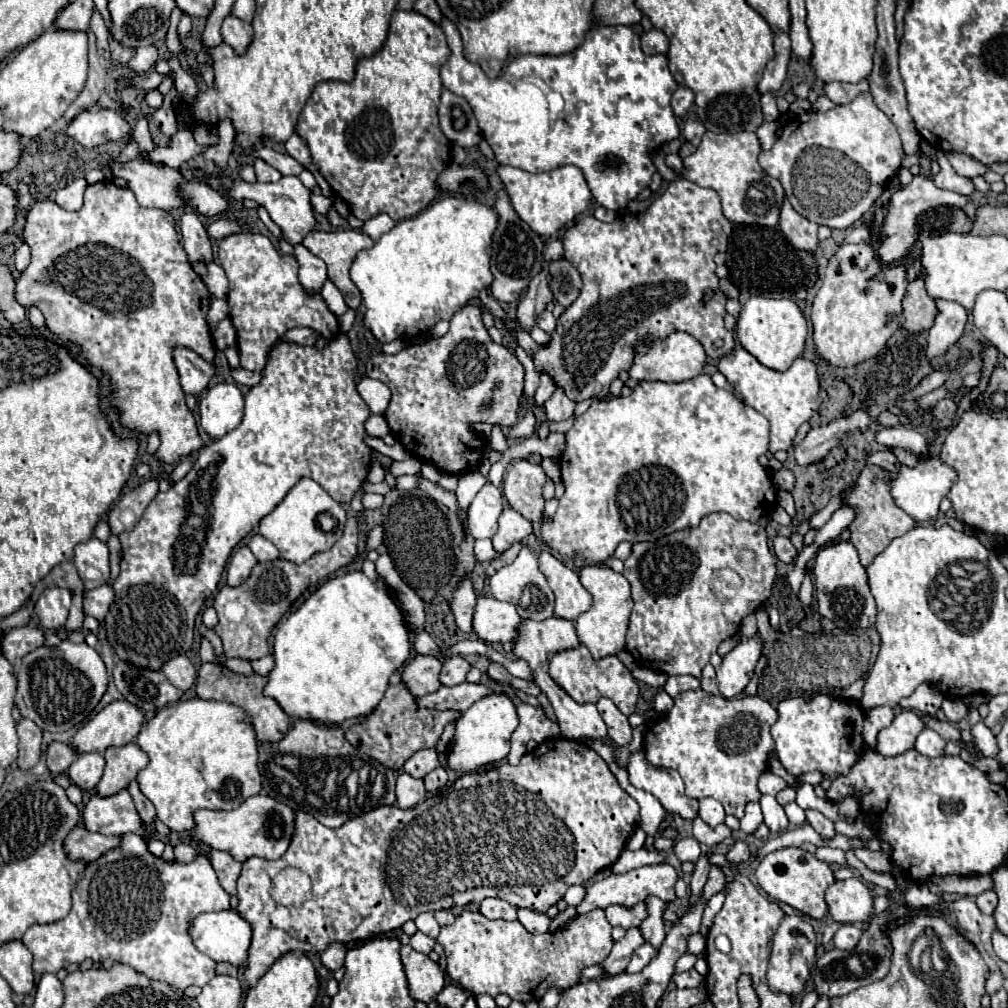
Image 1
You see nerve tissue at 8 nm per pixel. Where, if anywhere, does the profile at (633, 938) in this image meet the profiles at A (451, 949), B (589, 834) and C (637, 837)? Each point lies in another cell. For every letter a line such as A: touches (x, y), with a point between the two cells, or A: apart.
A: touches (608, 953)
B: apart
C: apart

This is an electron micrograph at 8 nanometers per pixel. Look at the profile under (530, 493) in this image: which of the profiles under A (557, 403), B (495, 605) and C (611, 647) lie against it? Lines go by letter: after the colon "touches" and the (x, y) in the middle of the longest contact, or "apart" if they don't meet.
A: apart
B: apart
C: apart

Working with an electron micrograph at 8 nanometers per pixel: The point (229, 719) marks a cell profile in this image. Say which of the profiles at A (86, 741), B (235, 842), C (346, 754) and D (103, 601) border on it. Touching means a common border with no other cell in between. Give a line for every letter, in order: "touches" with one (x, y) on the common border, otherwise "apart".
A: touches (138, 732)
B: touches (220, 809)
C: touches (258, 768)
D: apart

